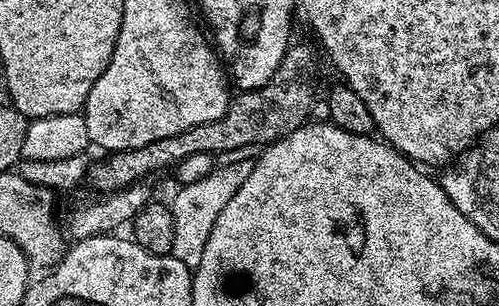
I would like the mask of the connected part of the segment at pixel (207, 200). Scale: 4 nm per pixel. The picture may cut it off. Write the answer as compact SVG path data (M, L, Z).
M241 156L241 158L232 159L231 163L227 166L223 166L223 164L218 165L215 169L211 170L209 176L205 176L202 180L197 180L194 184L189 184L187 186L182 186L177 190L177 194L174 200L171 200L171 211L173 212L173 220L174 220L174 234L173 234L173 248L171 249L171 256L177 260L180 260L187 267L192 270L195 269L197 264L200 263L201 260L201 252L204 251L205 242L208 239L209 232L212 231L213 224L216 223L217 216L221 214L221 211L227 204L229 204L229 200L236 195L237 189L241 188L241 184L243 184L253 172L253 168L255 167L255 161L252 157L243 158L247 156Z

